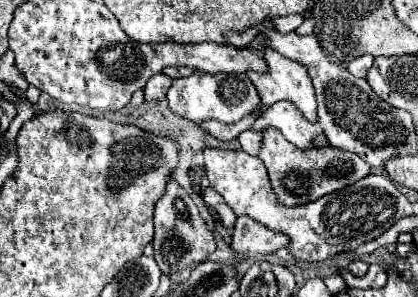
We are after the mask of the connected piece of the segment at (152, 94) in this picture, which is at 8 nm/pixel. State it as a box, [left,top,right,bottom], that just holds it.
[144,73,174,101]

